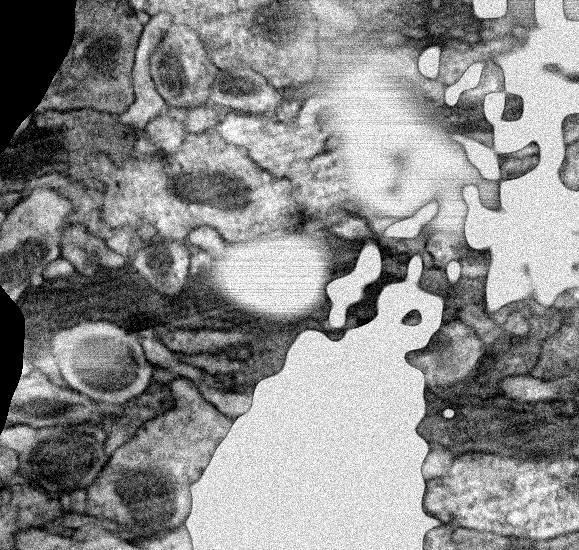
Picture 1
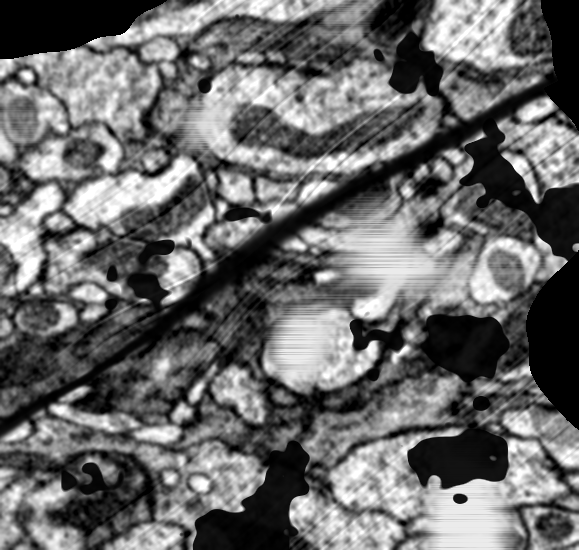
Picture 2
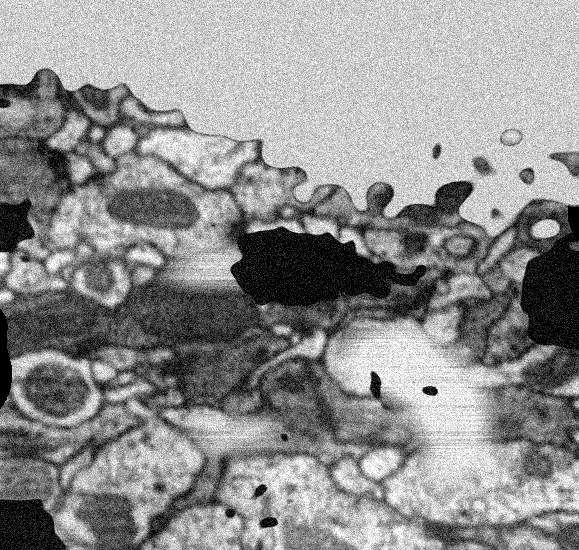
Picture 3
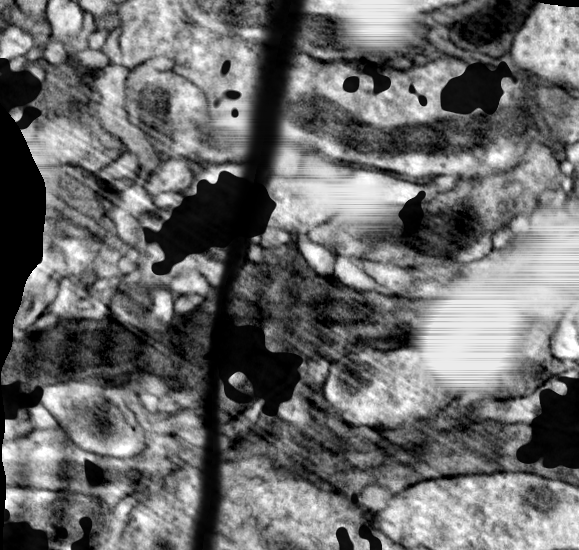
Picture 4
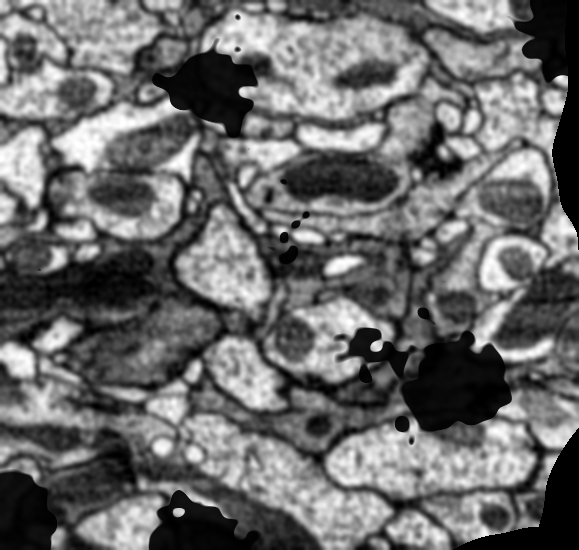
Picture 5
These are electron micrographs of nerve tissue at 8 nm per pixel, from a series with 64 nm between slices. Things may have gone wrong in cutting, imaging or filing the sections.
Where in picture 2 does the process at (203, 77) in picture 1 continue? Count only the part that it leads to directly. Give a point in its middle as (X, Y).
(29, 112)

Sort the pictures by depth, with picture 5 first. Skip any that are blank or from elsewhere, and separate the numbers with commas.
5, 2, 4, 3, 1

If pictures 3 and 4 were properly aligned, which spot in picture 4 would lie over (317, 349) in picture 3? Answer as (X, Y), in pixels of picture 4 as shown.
(319, 377)

